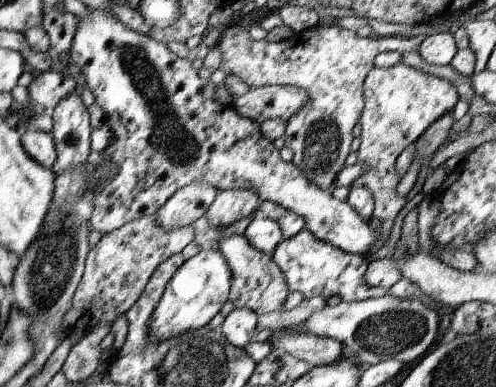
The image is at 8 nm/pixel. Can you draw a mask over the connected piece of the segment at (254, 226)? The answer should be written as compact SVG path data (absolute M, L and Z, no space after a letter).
M256 213L244 232L245 238L250 241L257 252L271 255L281 242L282 232L276 220Z

